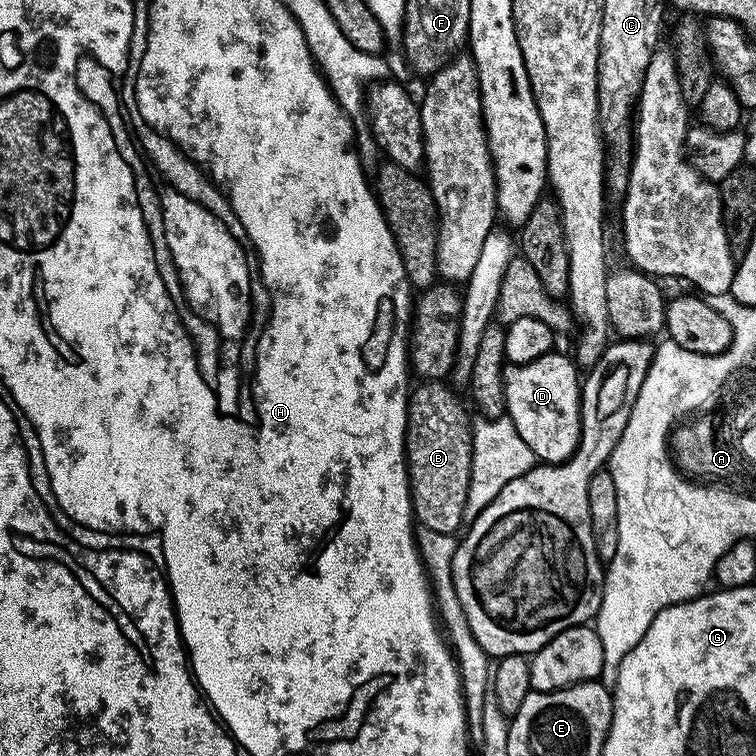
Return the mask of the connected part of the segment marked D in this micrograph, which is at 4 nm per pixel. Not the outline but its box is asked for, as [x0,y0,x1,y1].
[504,350,582,464]

